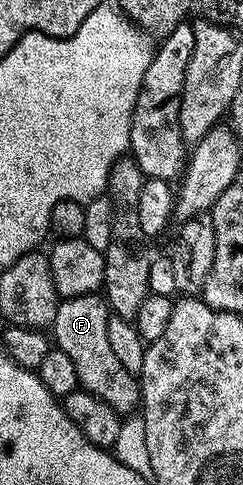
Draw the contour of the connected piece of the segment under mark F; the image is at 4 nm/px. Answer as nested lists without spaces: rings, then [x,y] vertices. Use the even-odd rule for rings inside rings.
[[[99,295],[69,296],[61,299],[56,316],[50,325],[50,336],[55,347],[61,348],[74,362],[78,370],[80,388],[101,396],[114,410],[121,414],[132,414],[141,403],[140,381],[122,362],[106,339],[106,322],[110,309]]]

